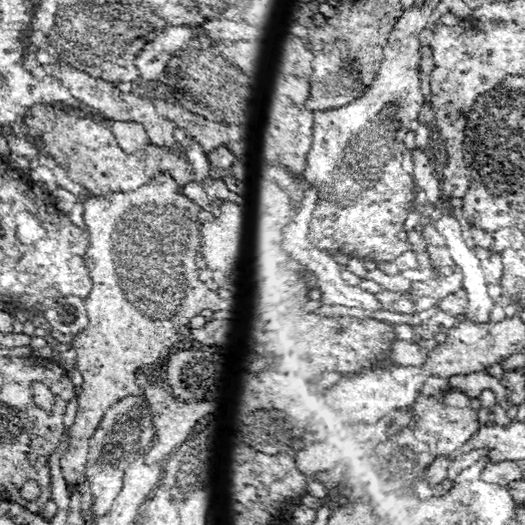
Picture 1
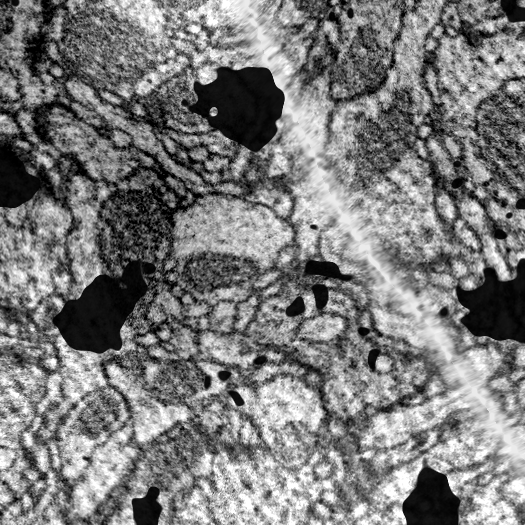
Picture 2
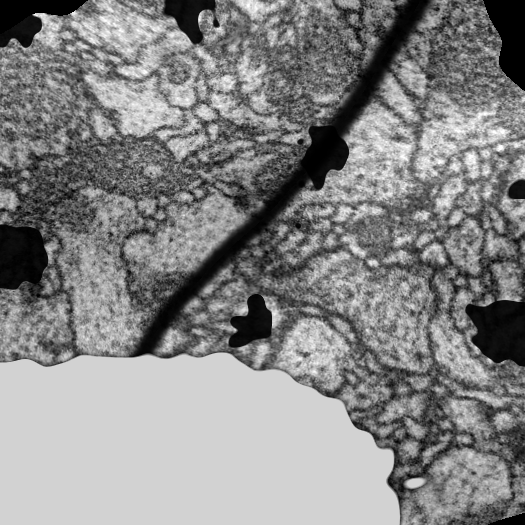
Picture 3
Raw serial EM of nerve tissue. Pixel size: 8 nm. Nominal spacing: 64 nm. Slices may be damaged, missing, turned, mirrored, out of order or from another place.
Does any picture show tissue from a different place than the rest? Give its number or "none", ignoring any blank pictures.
none

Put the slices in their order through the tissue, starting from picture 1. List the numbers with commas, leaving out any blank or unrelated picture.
1, 2, 3

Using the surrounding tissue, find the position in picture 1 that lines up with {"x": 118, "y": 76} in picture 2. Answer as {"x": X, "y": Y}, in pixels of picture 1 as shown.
{"x": 121, "y": 53}

